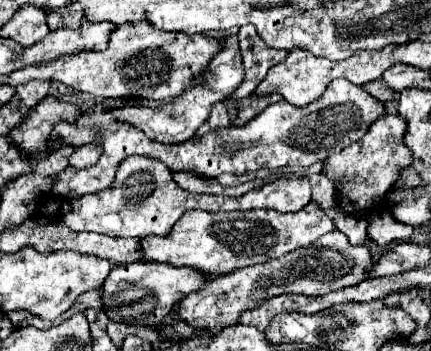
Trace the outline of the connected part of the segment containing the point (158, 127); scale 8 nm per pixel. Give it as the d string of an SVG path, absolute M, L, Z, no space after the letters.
M228 36L226 38L226 48L218 54L218 58L212 58L208 72L204 72L204 80L198 86L192 86L188 92L182 96L174 98L172 102L160 106L160 108L148 108L148 106L122 106L122 108L110 108L108 114L122 122L130 122L138 126L150 140L158 140L162 144L180 144L190 140L198 126L204 124L210 116L210 110L222 102L228 94L232 94L244 78L244 66L242 66L242 56L238 50L238 38Z

